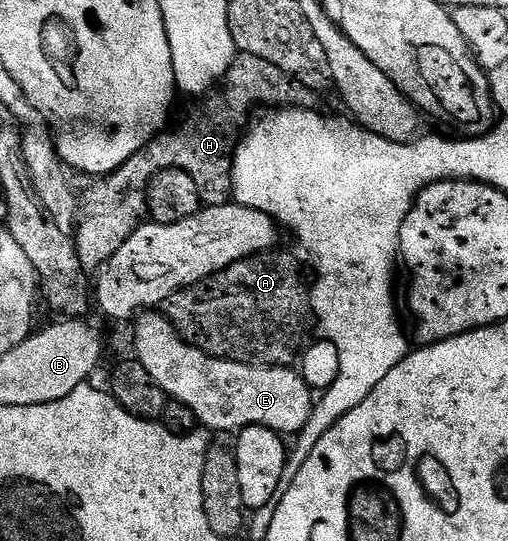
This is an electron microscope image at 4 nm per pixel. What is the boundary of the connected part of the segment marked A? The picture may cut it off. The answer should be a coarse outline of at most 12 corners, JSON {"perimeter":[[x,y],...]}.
{"perimeter":[[290,255],[241,259],[171,295],[186,343],[290,367],[308,291]]}

